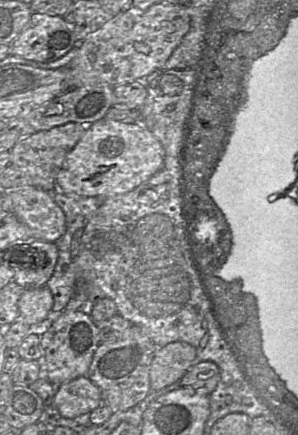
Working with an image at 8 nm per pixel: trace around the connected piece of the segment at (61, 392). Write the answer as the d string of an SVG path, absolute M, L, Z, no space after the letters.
M80 376L58 386L53 399L53 405L60 415L70 419L88 416L101 404L101 392L87 376Z

